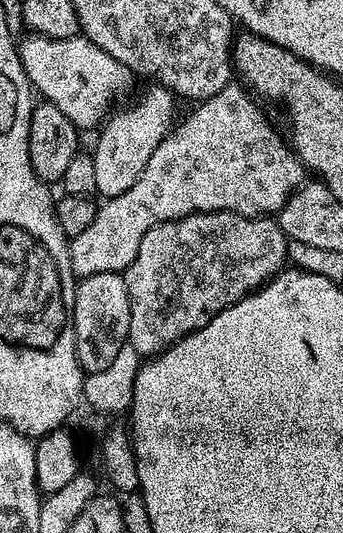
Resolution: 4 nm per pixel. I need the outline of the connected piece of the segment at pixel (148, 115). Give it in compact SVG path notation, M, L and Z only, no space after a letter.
M160 84L150 86L153 87L142 96L141 102L127 107L126 110L114 109L100 127L101 135L97 138L97 147L92 147L91 153L95 160L97 194L102 199L114 198L127 192L127 188L131 188L131 184L139 180L139 172L143 172L143 168L147 168L147 160L151 160L151 152L159 148L159 144L175 125L173 91Z

